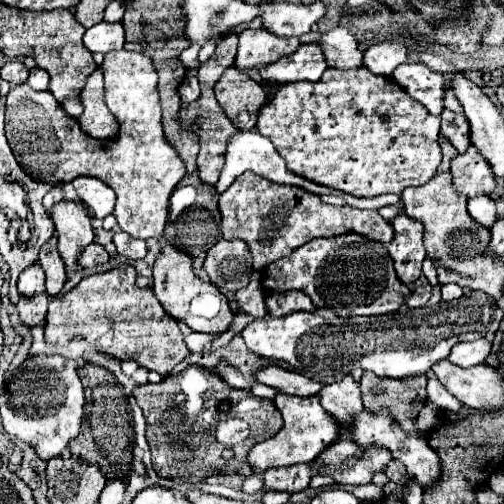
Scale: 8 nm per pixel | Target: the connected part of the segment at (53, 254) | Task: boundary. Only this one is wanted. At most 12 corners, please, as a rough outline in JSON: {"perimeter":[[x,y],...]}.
{"perimeter":[[56,236],[40,250],[46,294],[56,296],[66,282]]}

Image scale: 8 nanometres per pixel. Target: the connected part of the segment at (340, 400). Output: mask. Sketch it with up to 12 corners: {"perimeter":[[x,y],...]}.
{"perimeter":[[352,374],[320,390],[320,402],[342,426],[364,410]]}

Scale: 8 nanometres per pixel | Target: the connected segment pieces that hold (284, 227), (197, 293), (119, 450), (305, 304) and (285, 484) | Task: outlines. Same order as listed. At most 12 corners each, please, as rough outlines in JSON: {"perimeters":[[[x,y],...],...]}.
{"perimeters":[[[242,174],[218,198],[222,236],[254,268],[312,238],[358,232],[388,244],[378,210],[330,206]],[[164,244],[152,290],[168,316],[194,332],[222,334],[226,296]],[[80,366],[86,410],[70,454],[126,478],[134,420],[116,376]],[[298,290],[266,294],[270,316],[316,310]],[[310,464],[272,468],[264,488],[306,490],[318,470]]]}

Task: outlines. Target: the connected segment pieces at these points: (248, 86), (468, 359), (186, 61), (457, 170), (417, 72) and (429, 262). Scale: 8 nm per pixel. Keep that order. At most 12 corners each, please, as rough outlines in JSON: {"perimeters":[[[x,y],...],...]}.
{"perimeters":[[[230,66],[214,86],[224,114],[252,130],[264,88]],[[480,338],[452,346],[448,360],[472,368],[490,354],[490,342]],[[192,45],[179,56],[190,77],[198,76],[199,45]],[[476,146],[450,168],[454,188],[468,198],[496,188],[494,172]],[[426,64],[392,78],[430,114],[442,114],[446,78]],[[426,256],[422,263],[422,273],[431,286],[439,283],[434,260]]]}

